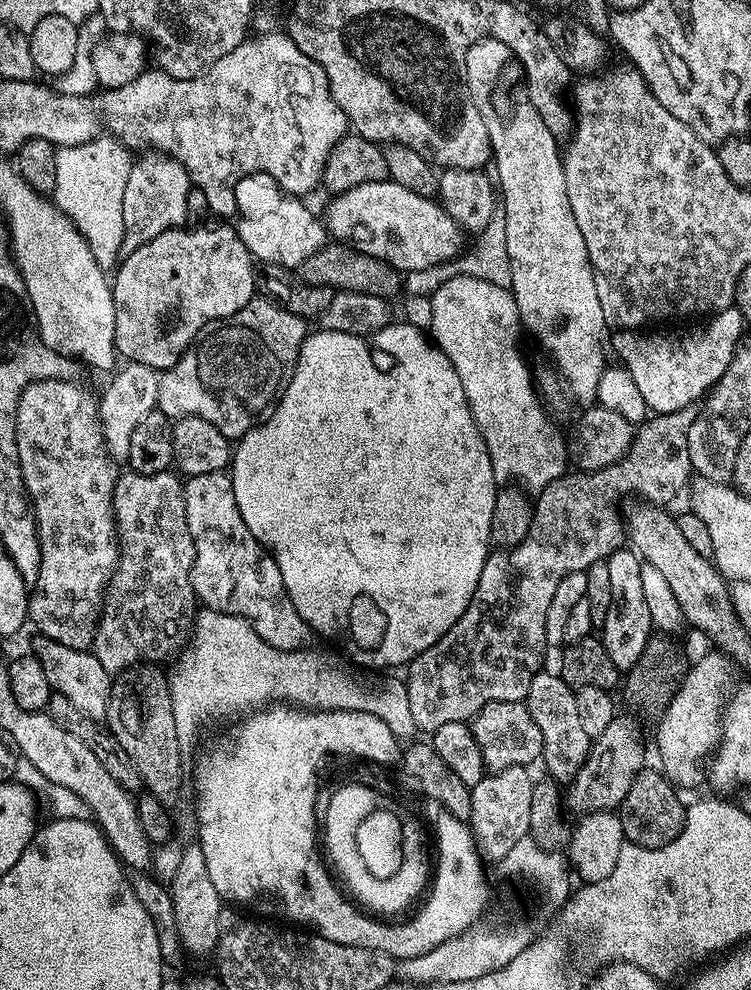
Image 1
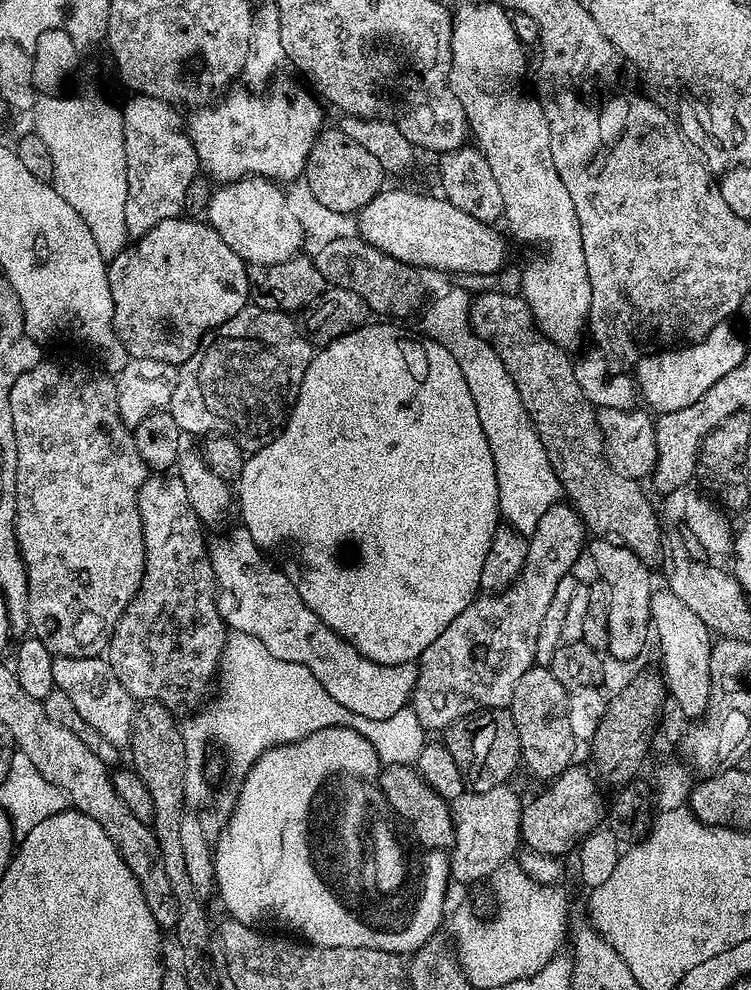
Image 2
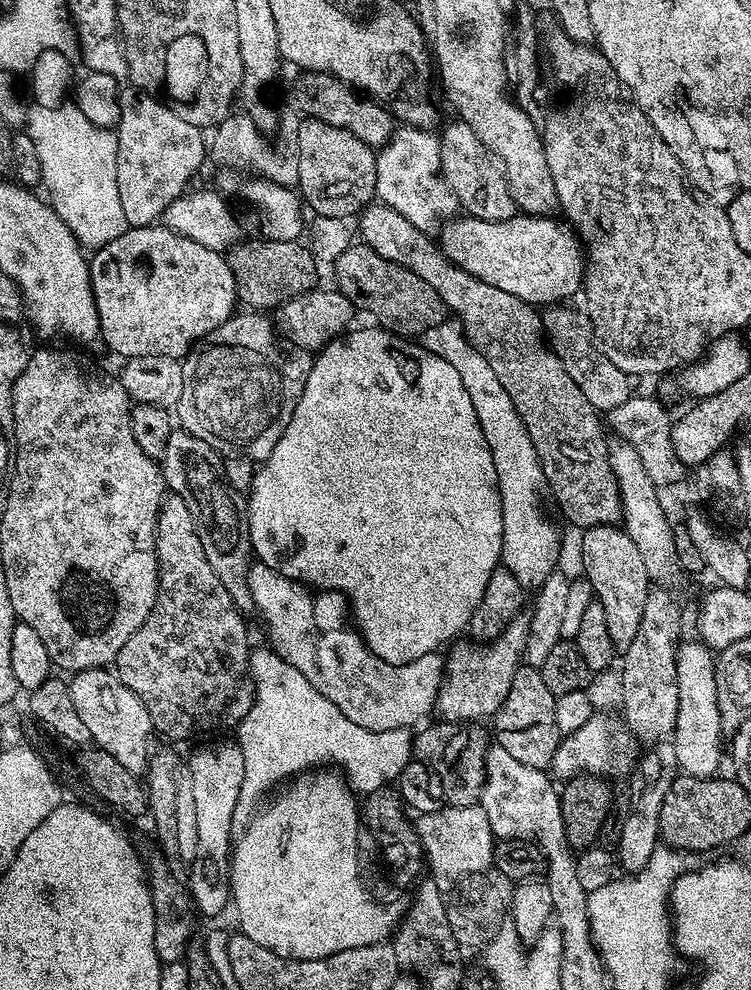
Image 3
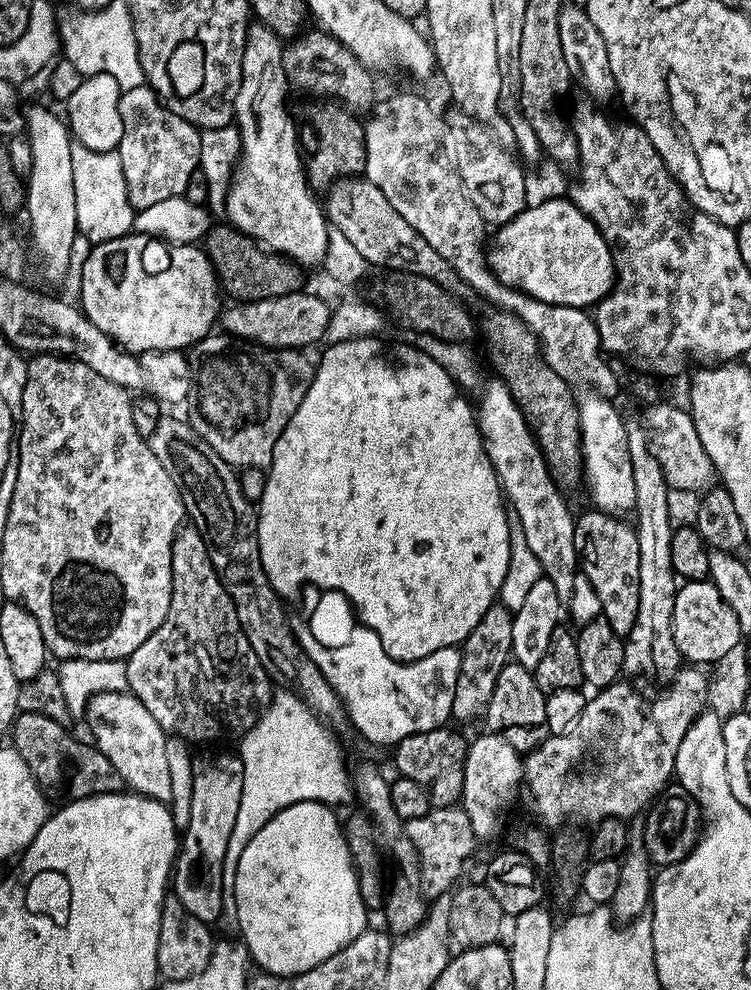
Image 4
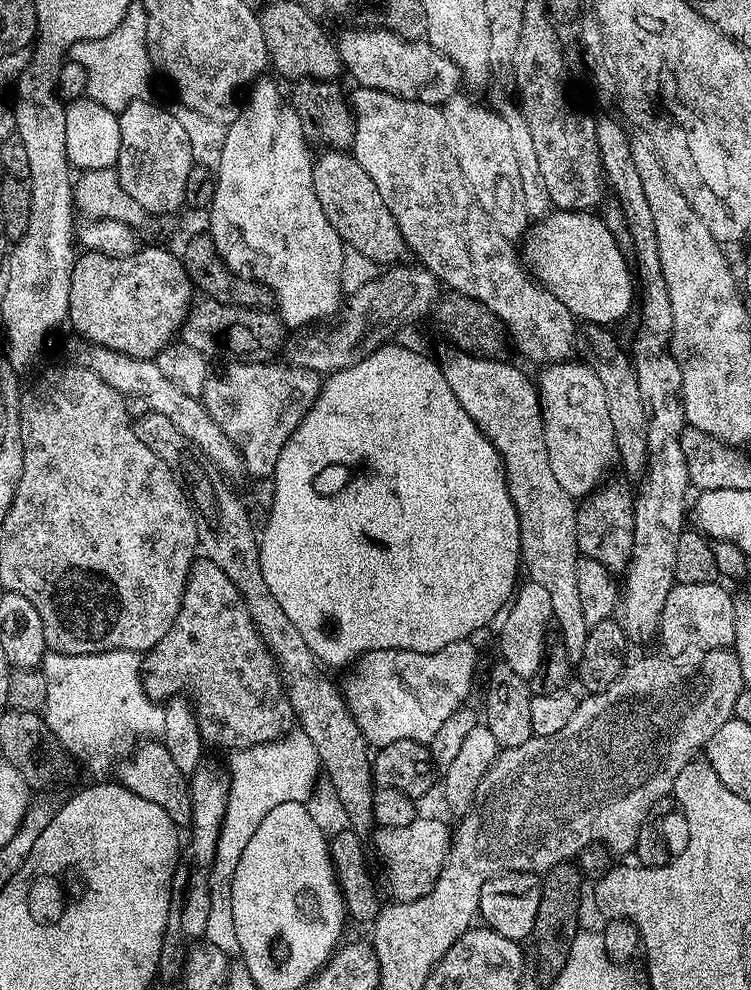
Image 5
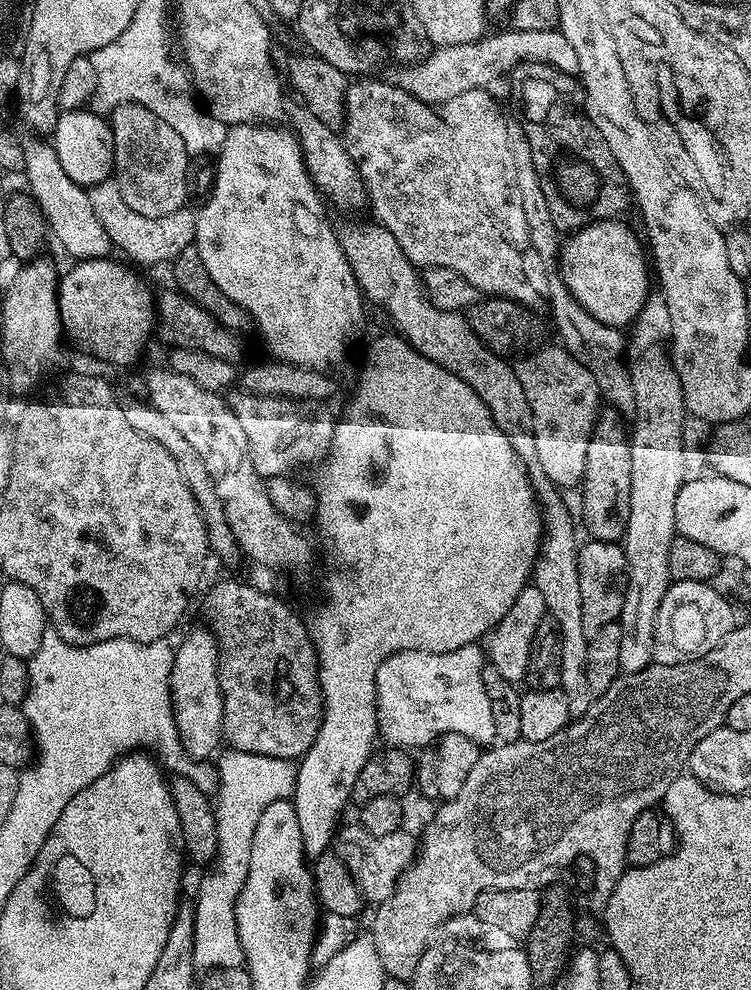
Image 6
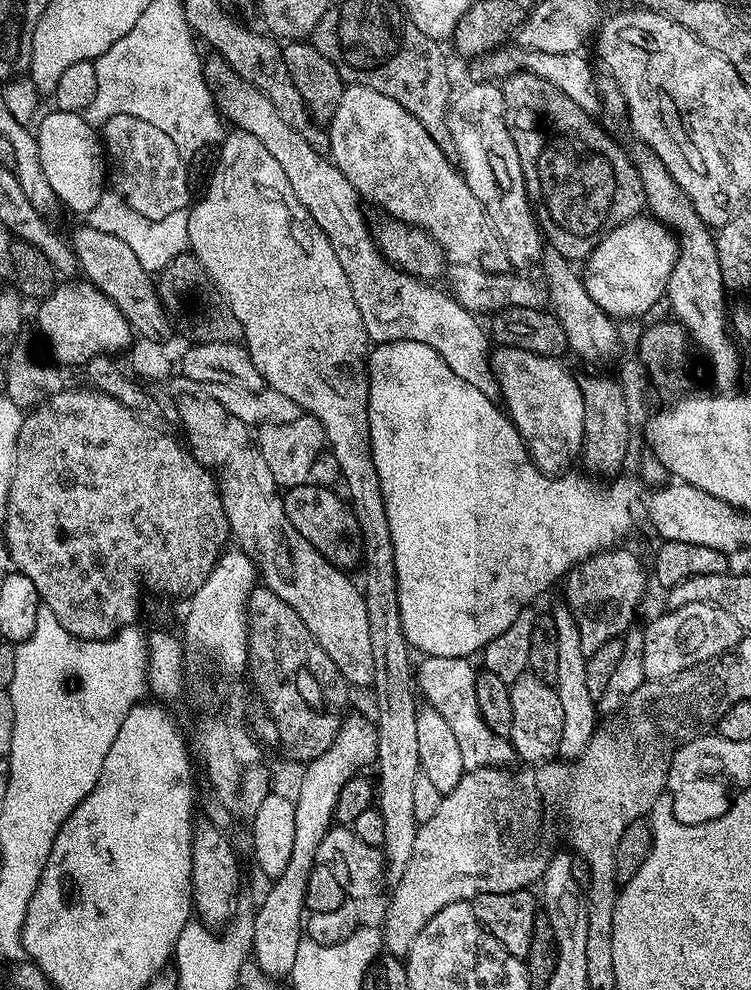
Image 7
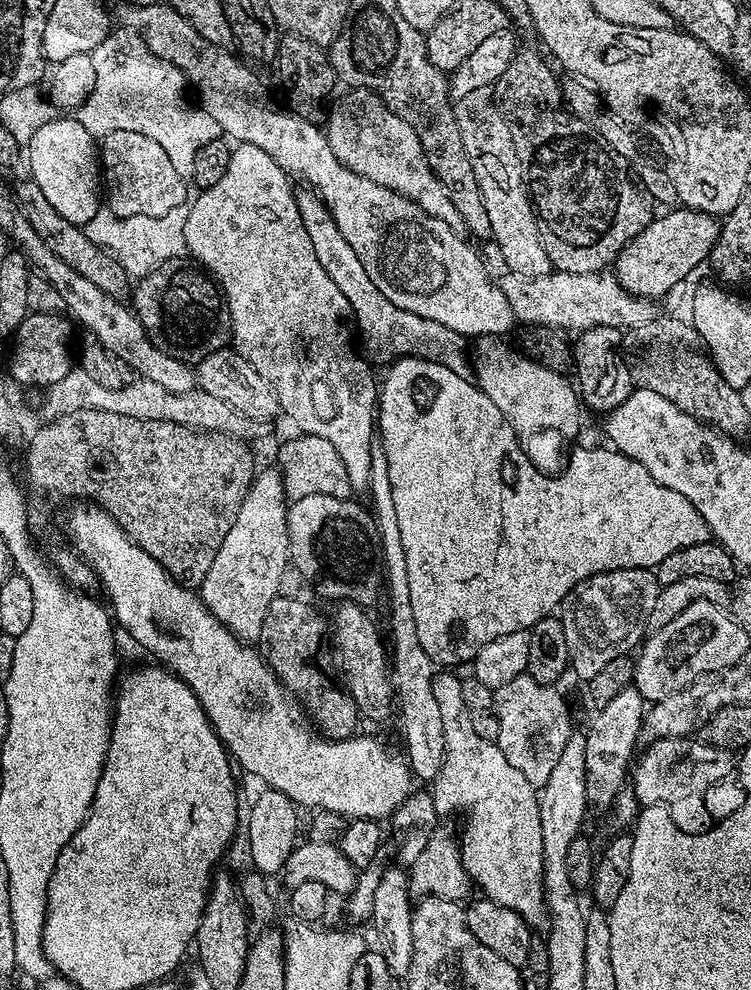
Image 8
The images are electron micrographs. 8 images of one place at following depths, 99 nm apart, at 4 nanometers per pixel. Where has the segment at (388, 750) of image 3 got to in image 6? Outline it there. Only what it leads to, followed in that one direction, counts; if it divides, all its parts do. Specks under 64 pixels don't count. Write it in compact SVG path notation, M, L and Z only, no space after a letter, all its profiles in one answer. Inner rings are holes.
M228 750L218 767L220 789L214 797L218 850L213 872L201 882L194 899L194 962L200 970L238 968L244 964L242 942L238 942L236 903L246 884L246 874L250 874L254 830L270 802L289 799L296 790L297 765L291 760Z

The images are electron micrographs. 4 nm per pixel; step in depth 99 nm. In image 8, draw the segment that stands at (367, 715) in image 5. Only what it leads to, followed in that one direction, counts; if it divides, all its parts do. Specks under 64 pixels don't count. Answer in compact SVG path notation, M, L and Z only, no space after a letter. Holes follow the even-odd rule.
M440 670L432 677L434 698L442 710L444 727L444 796L434 795L437 813L468 808L464 833L459 833L460 857L469 876L485 897L514 910L536 930L546 920L542 818L537 789L506 762L506 754L491 740L474 734L462 703L461 677Z

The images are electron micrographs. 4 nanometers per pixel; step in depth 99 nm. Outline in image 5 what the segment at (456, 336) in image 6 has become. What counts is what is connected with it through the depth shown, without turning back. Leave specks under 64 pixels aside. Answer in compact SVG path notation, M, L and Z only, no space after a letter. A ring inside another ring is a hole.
M451 346L445 349L445 352L438 356L438 363L446 382L450 382L450 390L454 390L454 398L462 402L462 410L466 410L470 418L474 418L478 430L491 442L496 453L504 461L504 476L508 480L510 498L520 519L520 559L523 571L528 580L538 582L546 590L546 594L550 594L555 627L564 639L568 657L574 662L579 661L586 646L590 626L586 618L582 618L582 598L578 598L576 561L581 559L581 555L576 529L577 501L570 494L566 494L566 490L562 490L562 486L552 473L550 454L546 454L546 438L537 385L533 381L532 384L528 381L528 376L522 369L507 364L507 359L471 356Z

